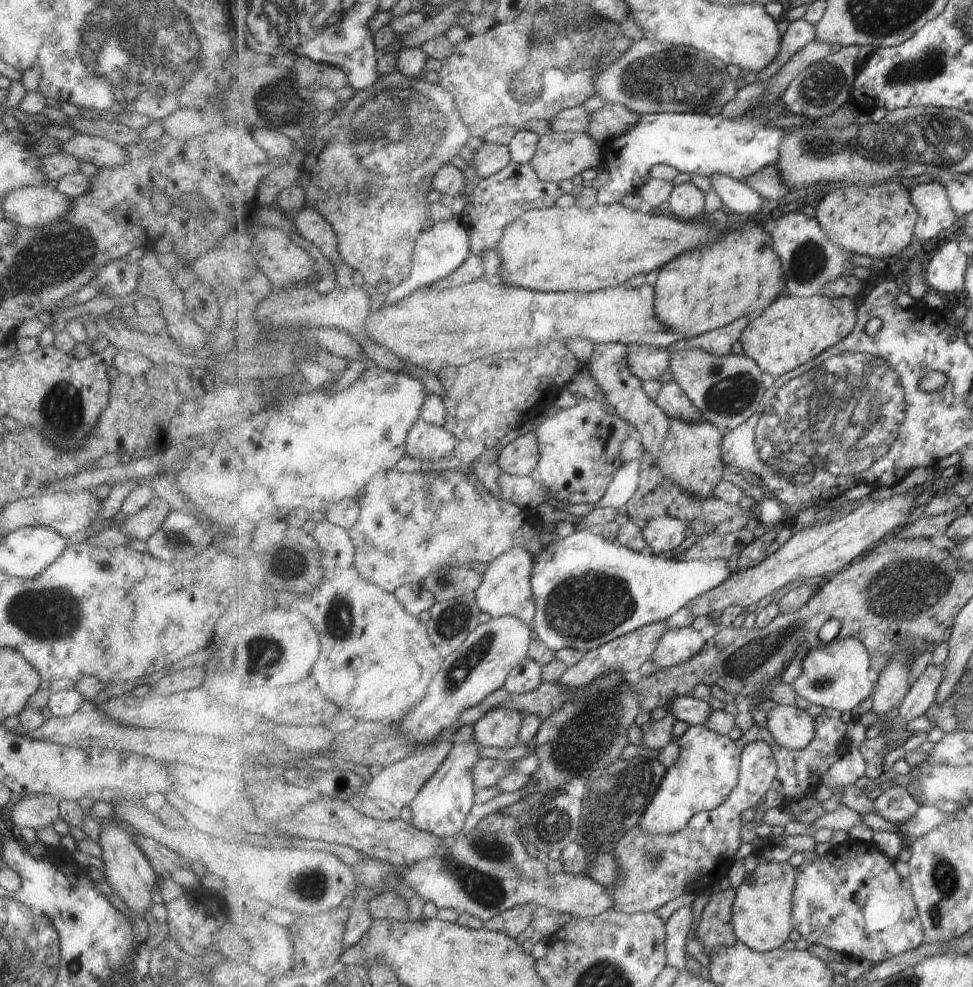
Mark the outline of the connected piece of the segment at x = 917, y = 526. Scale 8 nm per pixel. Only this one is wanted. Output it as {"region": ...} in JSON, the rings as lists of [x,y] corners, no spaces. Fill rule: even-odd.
{"region":[[[951,511],[942,515],[925,517],[921,516],[915,522],[900,528],[896,538],[916,539],[917,537],[946,536],[949,527],[957,520],[957,513]]]}

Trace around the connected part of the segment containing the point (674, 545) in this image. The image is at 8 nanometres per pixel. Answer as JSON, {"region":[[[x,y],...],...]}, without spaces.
{"region":[[[672,516],[654,518],[643,523],[644,539],[654,550],[653,554],[669,554],[677,550],[683,540],[691,539],[691,522]]]}

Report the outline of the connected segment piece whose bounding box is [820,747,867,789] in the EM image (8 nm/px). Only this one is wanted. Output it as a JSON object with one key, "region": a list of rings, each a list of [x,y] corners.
{"region":[[[851,747],[839,757],[839,760],[820,778],[820,784],[831,788],[841,789],[857,782],[865,776],[867,762],[859,748]]]}

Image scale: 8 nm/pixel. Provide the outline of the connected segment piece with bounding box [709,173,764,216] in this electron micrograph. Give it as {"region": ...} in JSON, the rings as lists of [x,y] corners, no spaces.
{"region":[[[721,173],[712,174],[709,179],[712,189],[731,212],[751,216],[763,207],[764,198],[743,181]]]}

